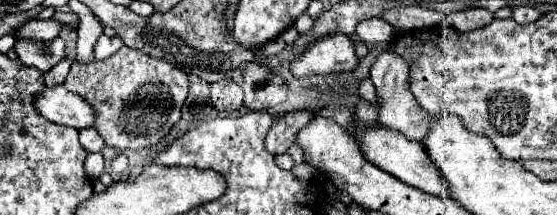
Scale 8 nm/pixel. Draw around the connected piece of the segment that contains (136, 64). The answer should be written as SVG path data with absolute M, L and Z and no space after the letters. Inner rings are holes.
M123 46L103 62L73 62L65 88L79 94L95 108L95 130L107 146L119 150L141 150L157 146L173 124L179 122L181 106L187 98L187 74L171 66L167 60L151 58L149 54Z

